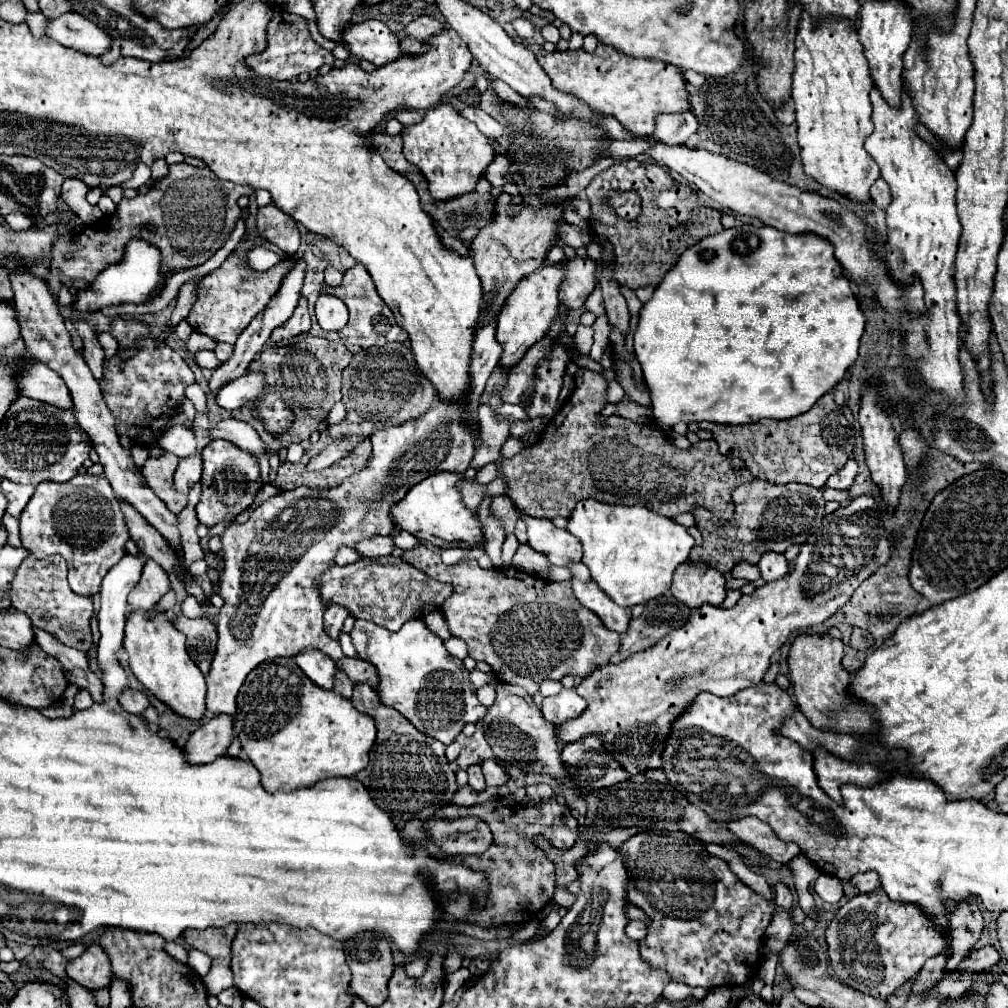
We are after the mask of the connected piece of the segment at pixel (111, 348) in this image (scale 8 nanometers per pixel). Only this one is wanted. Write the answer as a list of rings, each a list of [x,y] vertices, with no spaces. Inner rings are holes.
[[[101,332],[98,335],[98,341],[105,352],[105,360],[111,359],[117,352],[118,347],[116,339],[108,332]]]

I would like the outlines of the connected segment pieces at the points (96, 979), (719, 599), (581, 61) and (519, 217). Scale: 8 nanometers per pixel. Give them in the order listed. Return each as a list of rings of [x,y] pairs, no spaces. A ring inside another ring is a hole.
[[[89,945],[79,957],[69,959],[65,967],[65,975],[67,979],[79,983],[89,991],[107,987],[113,977],[109,967],[109,957],[99,945]]]
[[[687,561],[677,567],[671,583],[671,593],[691,609],[705,603],[719,607],[725,599],[725,577],[705,563]]]
[[[599,43],[593,53],[585,53],[583,49],[553,53],[539,51],[537,61],[555,89],[577,97],[595,113],[613,115],[635,137],[645,137],[655,131],[655,115],[681,113],[689,109],[681,69],[657,59],[633,59],[615,47]]]
[[[509,194],[499,195],[493,209],[493,223],[485,225],[469,247],[477,275],[483,285],[483,301],[485,301],[485,307],[481,307],[481,315],[477,319],[475,329],[485,327],[491,321],[491,315],[497,315],[501,311],[505,299],[511,295],[515,285],[543,265],[549,247],[555,245],[555,239],[559,239],[557,227],[559,223],[563,223],[561,205],[557,203],[549,203],[541,207],[523,205],[523,209],[515,217],[509,217],[512,207]],[[487,305],[491,305],[491,309]]]

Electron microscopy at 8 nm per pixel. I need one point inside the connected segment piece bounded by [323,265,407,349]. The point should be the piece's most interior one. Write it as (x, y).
(371, 322)

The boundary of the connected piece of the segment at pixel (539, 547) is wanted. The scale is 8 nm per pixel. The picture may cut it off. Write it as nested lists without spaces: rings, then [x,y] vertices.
[[[517,511],[519,519],[525,521],[529,533],[529,545],[535,551],[545,551],[551,565],[567,567],[569,563],[577,563],[583,557],[581,543],[573,539],[565,529],[557,529],[549,519],[533,519],[523,511]]]

